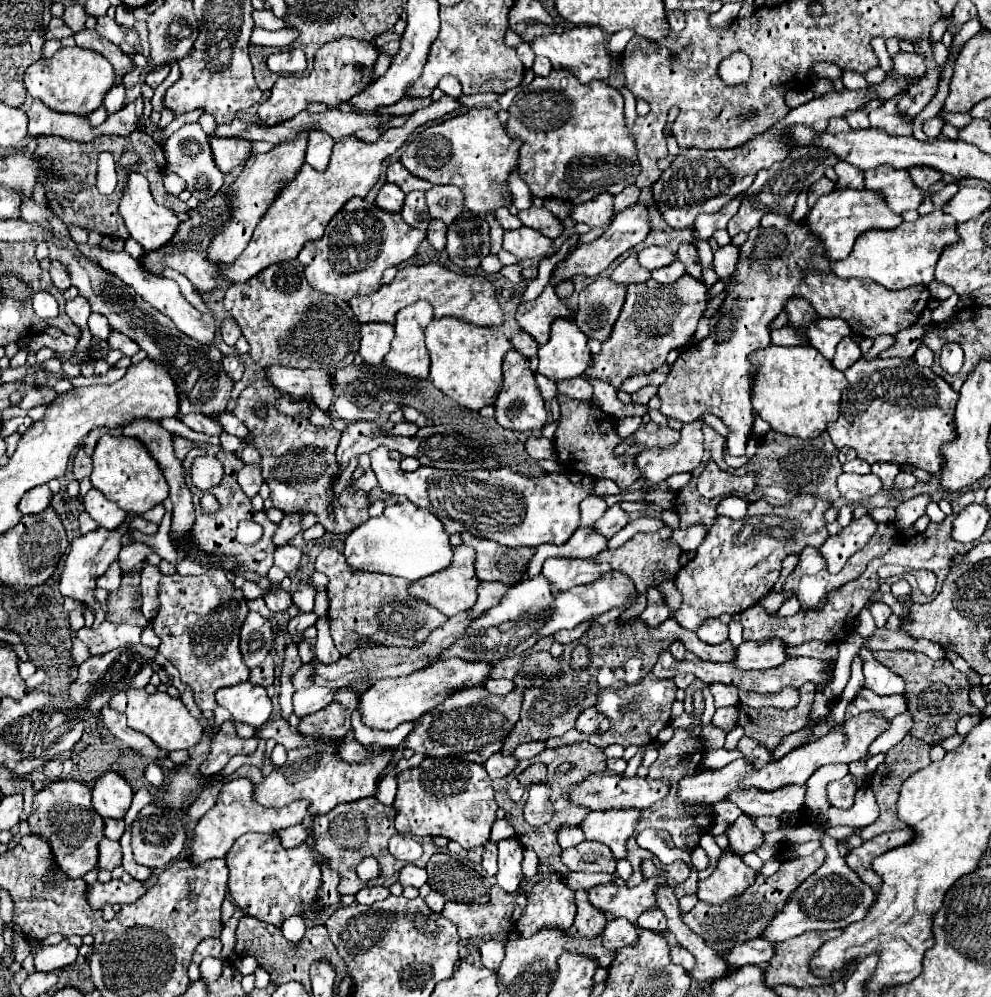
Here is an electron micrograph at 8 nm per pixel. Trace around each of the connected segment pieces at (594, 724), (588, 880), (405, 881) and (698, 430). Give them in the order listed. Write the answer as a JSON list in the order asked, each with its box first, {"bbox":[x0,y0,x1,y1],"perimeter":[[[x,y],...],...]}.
[{"bbox":[576,707,608,733],"perimeter":[[[596,707],[582,711],[582,715],[576,721],[576,729],[582,733],[604,733],[608,727],[608,719],[602,713],[598,713]]]},{"bbox":[564,873,616,891],"perimeter":[[[568,873],[564,883],[572,891],[578,891],[578,889],[590,889],[594,885],[604,885],[614,881],[616,881],[616,875],[610,875],[610,873]]]},{"bbox":[400,865,428,887],"perimeter":[[[406,865],[402,867],[400,871],[400,885],[406,887],[406,885],[414,885],[414,887],[422,887],[426,883],[428,875],[422,867],[416,867],[416,865]]]},{"bbox":[634,421,704,487],"perimeter":[[[690,421],[682,425],[678,443],[664,449],[642,449],[634,457],[634,463],[642,473],[644,487],[658,487],[674,473],[696,469],[704,453],[702,443],[702,421]]]}]

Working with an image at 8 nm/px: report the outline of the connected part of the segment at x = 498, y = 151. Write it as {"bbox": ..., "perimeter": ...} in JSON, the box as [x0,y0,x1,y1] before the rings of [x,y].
{"bbox":[400,109,520,215],"perimeter":[[[470,109],[418,133],[404,149],[400,161],[416,177],[430,183],[460,187],[466,207],[476,215],[510,203],[506,179],[518,163],[520,141],[510,139],[492,109]]]}

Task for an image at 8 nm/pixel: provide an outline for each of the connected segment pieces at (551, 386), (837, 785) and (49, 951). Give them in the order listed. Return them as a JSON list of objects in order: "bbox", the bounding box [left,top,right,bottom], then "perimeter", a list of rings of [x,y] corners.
[{"bbox":[536,375,556,401],"perimeter":[[[536,375],[536,383],[538,383],[538,389],[540,389],[540,393],[542,393],[542,399],[544,401],[552,401],[554,397],[556,397],[556,383],[552,381],[552,379],[546,379],[544,375]]]},{"bbox":[828,773,858,809],"perimeter":[[[848,773],[846,777],[828,783],[828,799],[832,807],[850,809],[854,803],[854,795],[858,791],[858,785],[854,783],[854,775]]]},{"bbox":[26,939,78,971],"perimeter":[[[26,939],[30,953],[34,955],[34,967],[36,971],[56,971],[60,967],[66,967],[74,963],[78,957],[78,947],[70,945],[66,939],[58,945],[42,945],[42,941]]]}]

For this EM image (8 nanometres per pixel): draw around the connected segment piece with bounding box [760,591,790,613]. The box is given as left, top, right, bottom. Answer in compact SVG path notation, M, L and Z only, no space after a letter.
M770 591L768 595L764 595L764 597L760 599L760 605L762 605L768 613L774 613L774 611L778 611L778 609L780 609L780 605L782 605L788 597L790 597L790 595L782 595L782 593Z

